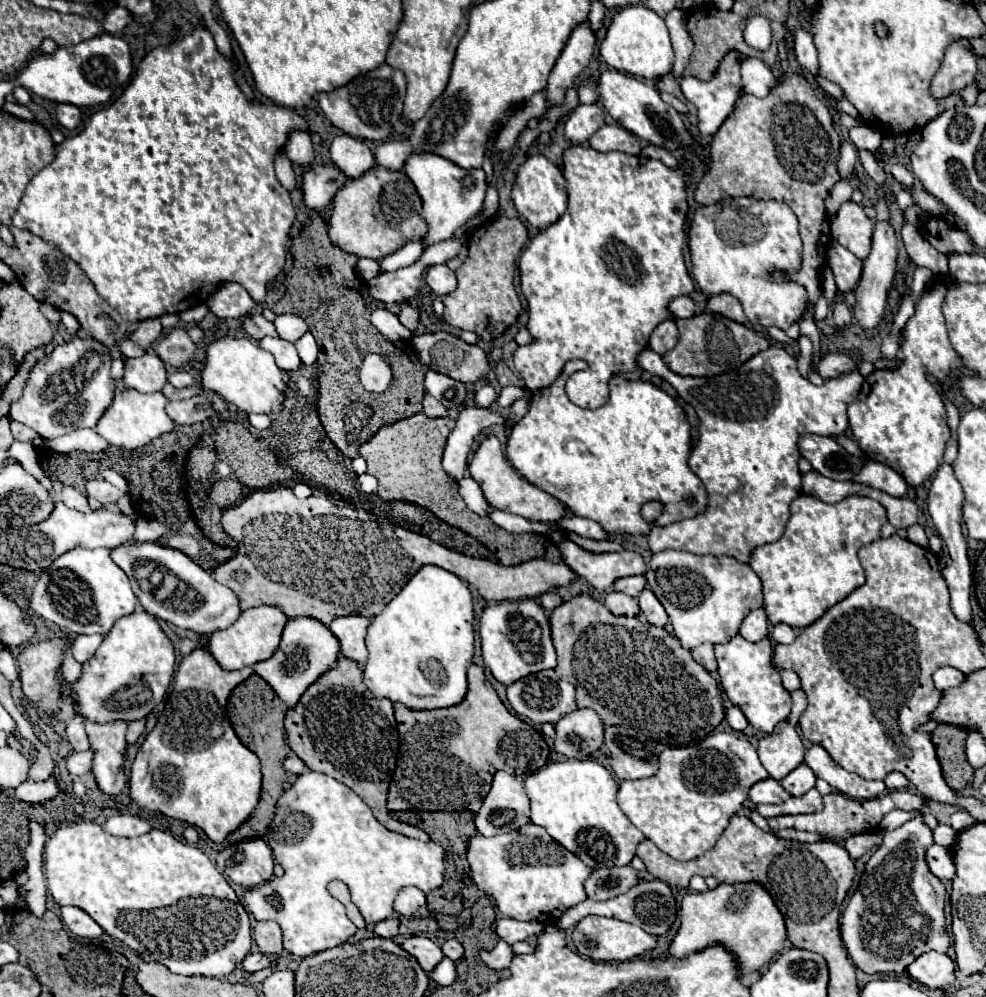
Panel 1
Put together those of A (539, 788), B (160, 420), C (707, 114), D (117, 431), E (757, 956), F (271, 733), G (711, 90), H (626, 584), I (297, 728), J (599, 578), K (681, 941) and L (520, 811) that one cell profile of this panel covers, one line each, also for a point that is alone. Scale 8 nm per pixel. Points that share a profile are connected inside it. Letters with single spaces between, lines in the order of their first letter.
A
B D
C G
E K
F
H
I
J
L

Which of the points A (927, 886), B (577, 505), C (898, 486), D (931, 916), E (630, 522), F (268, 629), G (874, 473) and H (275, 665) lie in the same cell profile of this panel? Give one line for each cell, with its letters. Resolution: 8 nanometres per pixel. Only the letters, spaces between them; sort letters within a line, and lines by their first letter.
A D
B E
C G
F
H

